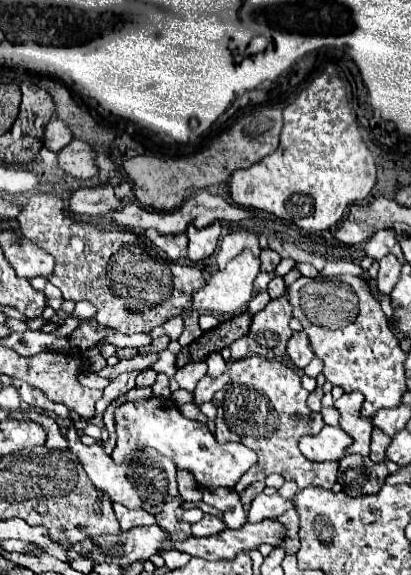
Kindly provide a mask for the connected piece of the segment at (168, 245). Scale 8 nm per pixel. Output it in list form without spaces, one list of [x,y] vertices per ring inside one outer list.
[[[149,229],[149,231],[145,231],[145,237],[155,247],[159,247],[169,259],[177,261],[177,259],[185,257],[185,249],[187,249],[187,235],[185,233],[181,233],[181,235],[159,235],[159,233],[155,233],[155,229]]]

